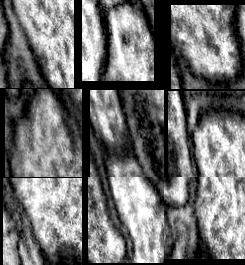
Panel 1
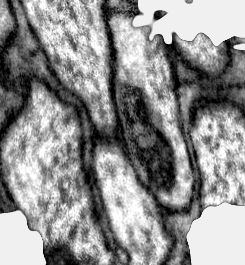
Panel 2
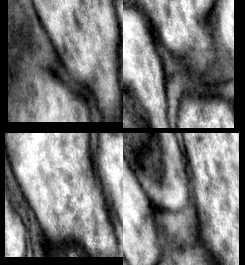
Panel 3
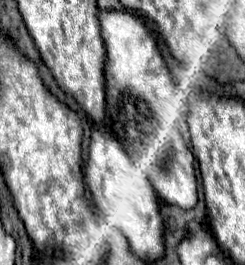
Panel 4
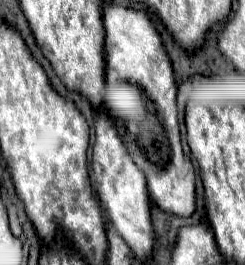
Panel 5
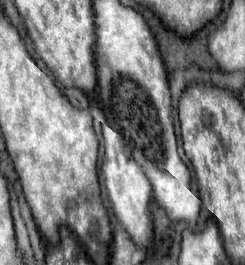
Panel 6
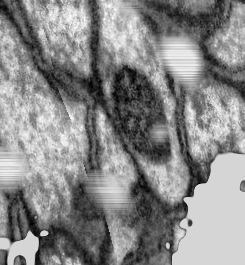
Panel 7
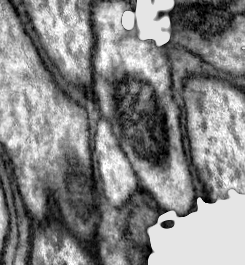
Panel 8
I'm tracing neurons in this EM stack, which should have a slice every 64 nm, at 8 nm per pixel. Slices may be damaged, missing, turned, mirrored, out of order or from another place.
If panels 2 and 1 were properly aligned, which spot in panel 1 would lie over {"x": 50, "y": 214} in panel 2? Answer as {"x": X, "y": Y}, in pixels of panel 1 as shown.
{"x": 57, "y": 211}

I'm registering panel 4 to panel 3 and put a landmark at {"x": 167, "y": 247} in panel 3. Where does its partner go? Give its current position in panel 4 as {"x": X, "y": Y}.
{"x": 176, "y": 239}

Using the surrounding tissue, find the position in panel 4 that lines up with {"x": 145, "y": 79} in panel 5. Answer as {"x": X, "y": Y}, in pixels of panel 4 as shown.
{"x": 142, "y": 86}

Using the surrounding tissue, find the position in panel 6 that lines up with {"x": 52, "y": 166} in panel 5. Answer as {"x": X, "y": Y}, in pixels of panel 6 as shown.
{"x": 58, "y": 170}

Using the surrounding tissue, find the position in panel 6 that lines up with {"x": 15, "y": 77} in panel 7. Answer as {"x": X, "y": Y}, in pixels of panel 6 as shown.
{"x": 18, "y": 72}

